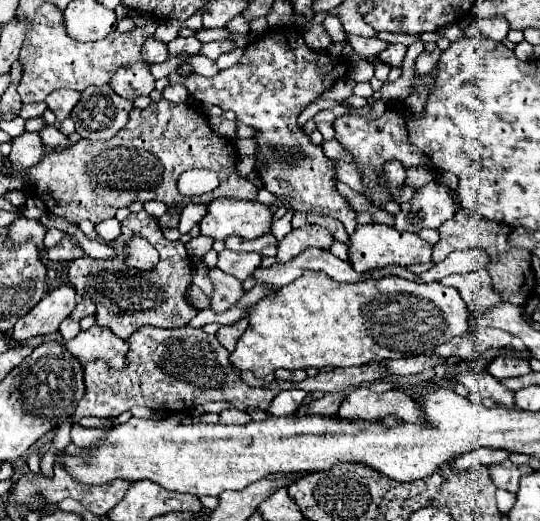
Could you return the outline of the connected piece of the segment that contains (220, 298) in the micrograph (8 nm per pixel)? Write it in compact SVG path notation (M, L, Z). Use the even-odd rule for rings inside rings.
M207 268L207 276L215 286L215 294L211 298L211 310L217 314L235 306L241 300L241 296L245 294L243 286L237 278L231 278L231 276L219 272L217 268Z

